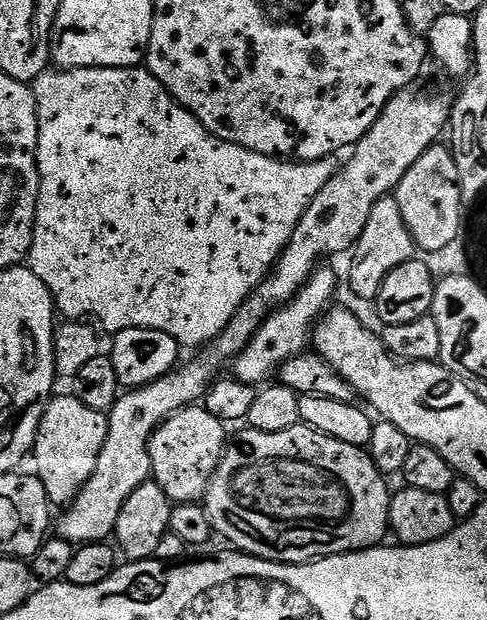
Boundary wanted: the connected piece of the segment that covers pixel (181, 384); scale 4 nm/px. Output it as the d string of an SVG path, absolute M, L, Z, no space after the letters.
M407 88L396 95L388 103L382 114L372 124L372 128L360 139L357 146L349 151L350 159L339 169L328 184L317 196L310 199L310 207L304 212L300 224L292 232L290 243L282 250L278 261L274 263L271 271L266 276L266 281L258 285L257 290L243 302L242 307L235 312L232 320L221 330L214 339L201 351L199 358L194 358L186 367L183 365L177 372L171 372L166 377L150 382L146 386L130 388L119 397L119 400L108 411L110 423L108 424L108 436L104 440L104 448L100 452L100 460L92 472L92 476L84 484L84 488L70 503L66 514L62 518L61 537L71 544L85 544L87 542L106 542L113 535L116 528L116 520L120 516L120 508L124 508L124 500L136 492L144 483L151 481L150 473L150 437L166 419L171 418L175 412L186 406L201 403L206 397L207 390L214 385L219 377L218 369L222 365L233 363L234 359L246 349L246 345L254 338L254 334L260 328L260 324L270 315L270 311L286 305L298 295L299 288L309 280L314 273L316 264L325 254L342 254L351 249L357 242L360 232L366 223L366 215L370 213L375 203L381 198L387 197L397 190L398 184L404 172L408 170L428 150L430 146L443 137L444 131L450 125L451 95L446 94L413 94L413 89Z

